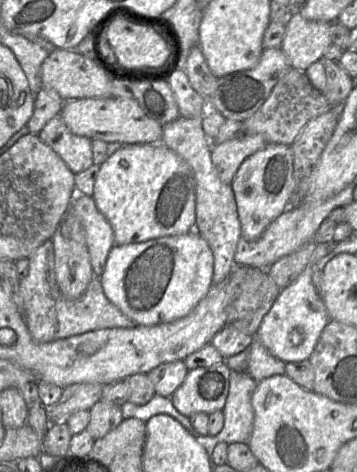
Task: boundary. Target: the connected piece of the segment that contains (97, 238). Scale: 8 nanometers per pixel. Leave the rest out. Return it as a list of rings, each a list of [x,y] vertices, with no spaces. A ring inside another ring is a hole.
[[[76,194],[70,209],[81,221],[95,276],[100,277],[112,247],[115,245],[113,229],[105,216],[97,209],[93,196]]]

